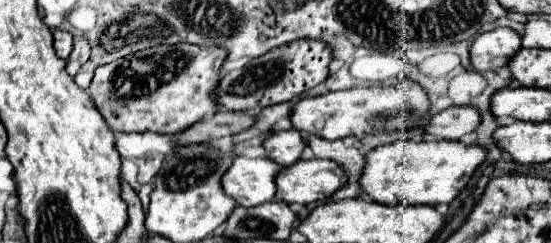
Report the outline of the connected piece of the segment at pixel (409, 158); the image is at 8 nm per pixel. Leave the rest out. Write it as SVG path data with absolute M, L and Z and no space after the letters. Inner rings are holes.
M396 141L364 155L366 165L358 179L362 193L380 205L438 205L452 203L466 187L472 171L484 161L486 151L458 141Z

